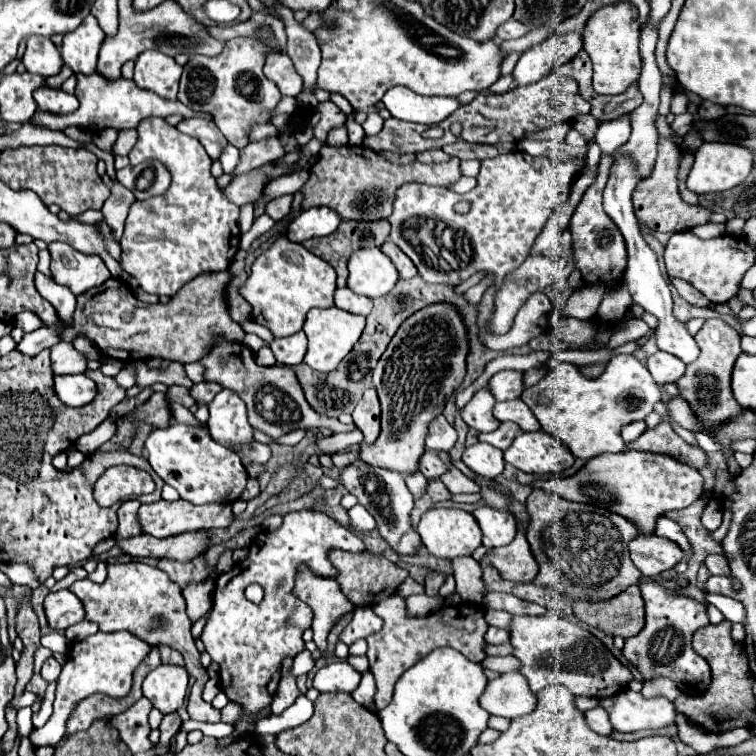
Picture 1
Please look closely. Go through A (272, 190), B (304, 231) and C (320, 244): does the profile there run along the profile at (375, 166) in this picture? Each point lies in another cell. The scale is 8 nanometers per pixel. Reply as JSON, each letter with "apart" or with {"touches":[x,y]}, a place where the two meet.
{"A":{"touches":[308,178]},"B":{"touches":[326,206]},"C":{"touches":[365,221]}}

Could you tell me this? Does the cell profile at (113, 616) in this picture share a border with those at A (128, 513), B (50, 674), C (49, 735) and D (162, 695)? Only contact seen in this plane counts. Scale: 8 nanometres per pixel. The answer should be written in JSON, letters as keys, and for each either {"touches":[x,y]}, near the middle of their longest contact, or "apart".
{"A":"apart","B":"apart","C":{"touches":[131,633]},"D":{"touches":[187,670]}}

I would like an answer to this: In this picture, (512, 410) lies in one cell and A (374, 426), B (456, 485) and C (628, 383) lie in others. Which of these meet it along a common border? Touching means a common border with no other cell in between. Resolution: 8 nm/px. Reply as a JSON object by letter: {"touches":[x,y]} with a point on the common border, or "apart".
{"A":"apart","B":"apart","C":{"touches":[532,412]}}

